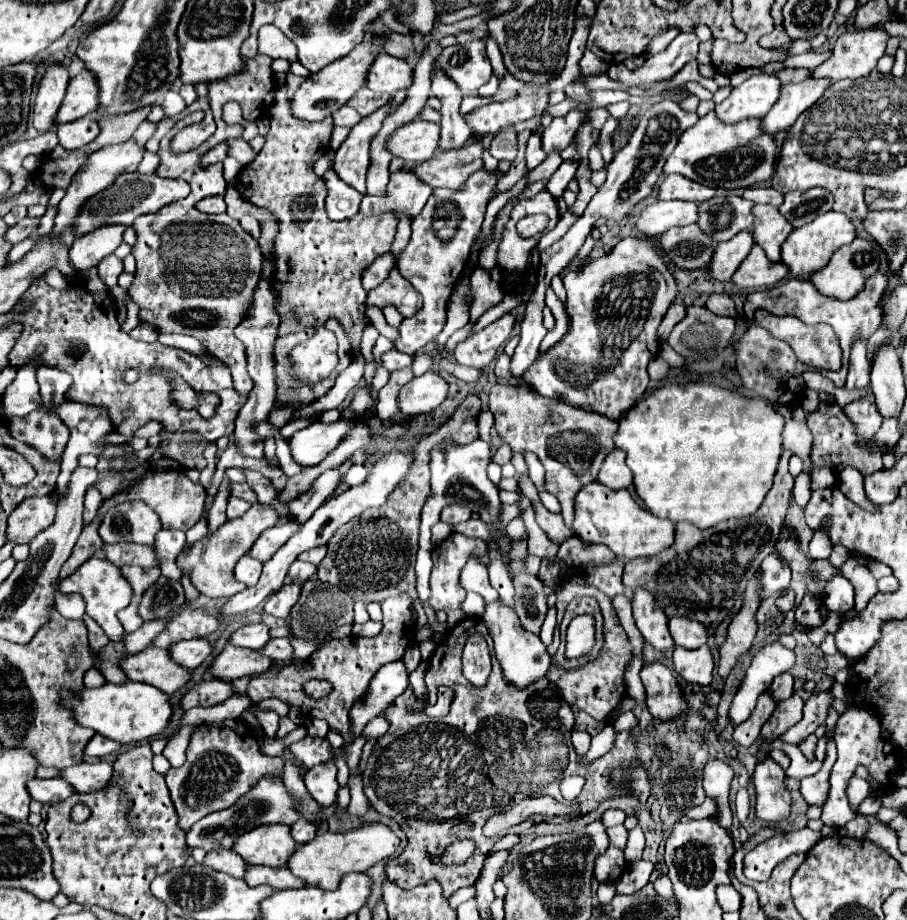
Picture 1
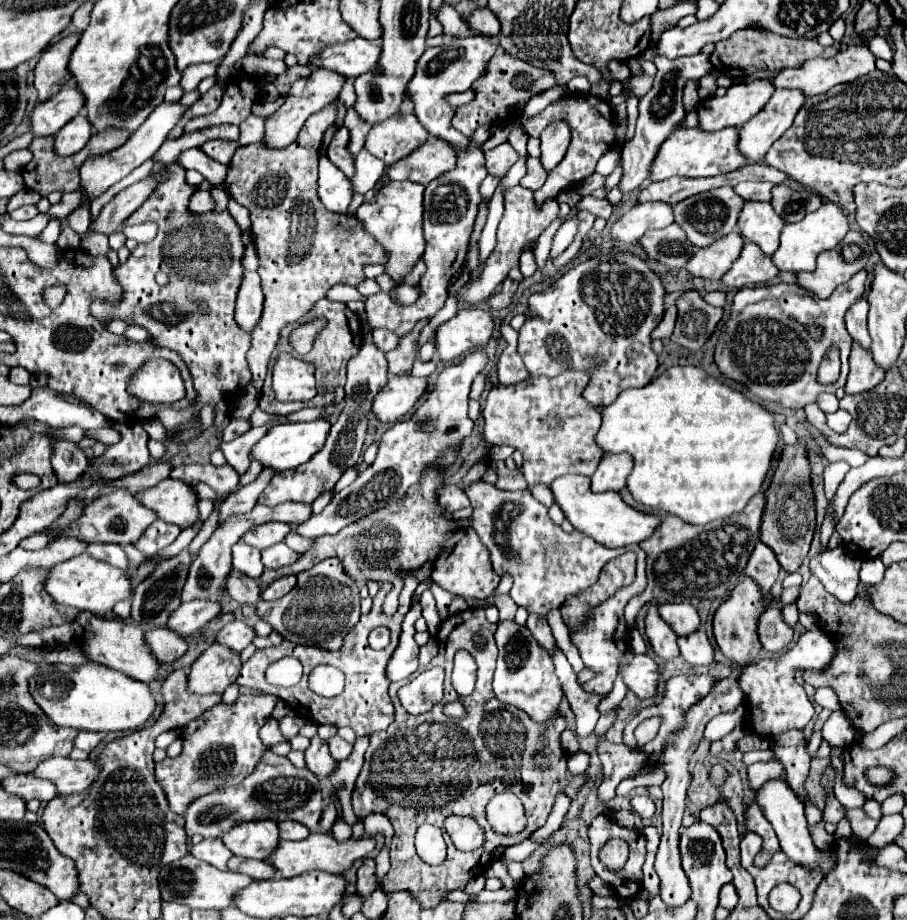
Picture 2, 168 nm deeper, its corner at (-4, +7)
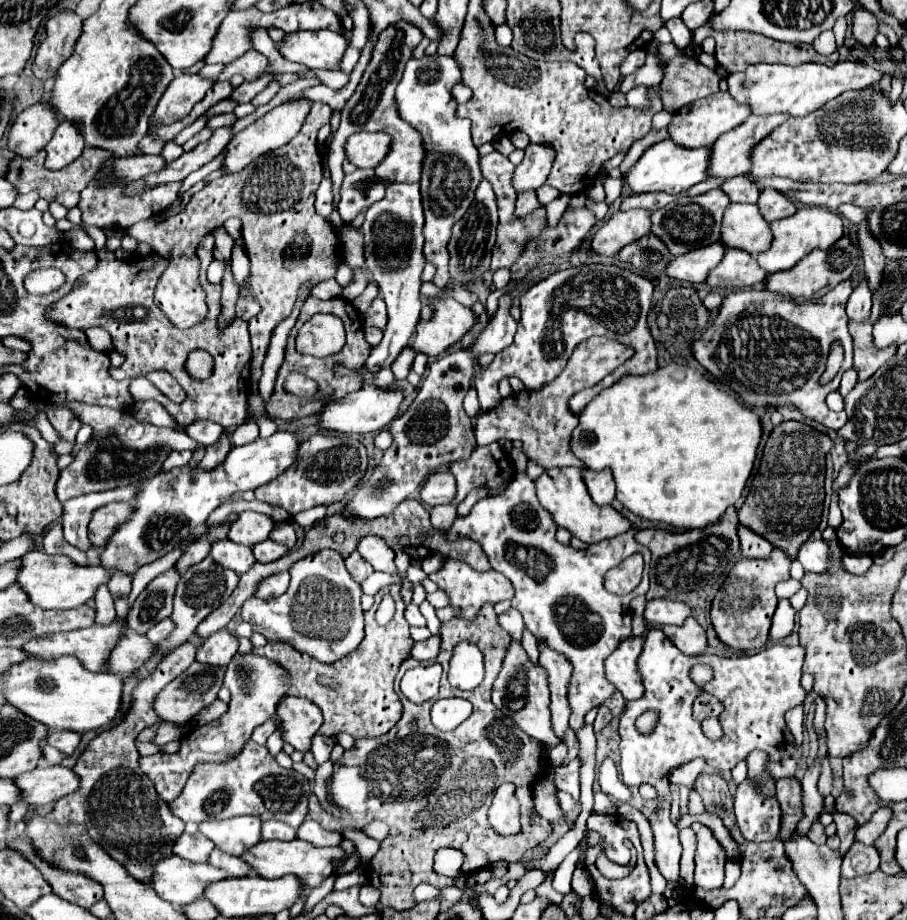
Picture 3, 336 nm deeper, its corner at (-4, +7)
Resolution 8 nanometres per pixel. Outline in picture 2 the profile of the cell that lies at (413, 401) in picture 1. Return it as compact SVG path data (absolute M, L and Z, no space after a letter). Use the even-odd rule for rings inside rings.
M413 375L389 377L387 385L377 393L371 411L379 421L395 423L413 409L413 405L425 391L427 391L425 377L413 377Z

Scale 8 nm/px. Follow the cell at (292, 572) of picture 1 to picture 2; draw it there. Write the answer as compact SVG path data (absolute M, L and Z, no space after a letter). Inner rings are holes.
M277 543L263 551L263 565L267 569L281 569L281 567L293 565L295 561L299 561L299 557L301 557L301 553L295 553L285 543Z

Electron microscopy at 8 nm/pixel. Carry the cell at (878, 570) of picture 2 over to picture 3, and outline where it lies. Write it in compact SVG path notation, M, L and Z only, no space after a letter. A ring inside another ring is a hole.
M845 553L845 555L843 555L843 567L845 567L849 573L863 575L871 565L873 565L873 559L867 557L867 555L853 555L853 553Z

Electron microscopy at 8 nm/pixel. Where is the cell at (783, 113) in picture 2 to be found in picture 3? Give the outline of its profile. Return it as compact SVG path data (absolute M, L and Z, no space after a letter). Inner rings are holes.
M751 115L739 127L723 133L715 145L711 145L709 155L709 179L719 177L723 181L743 175L751 167L751 149L759 143L767 133L787 121L787 115L769 115L757 117Z

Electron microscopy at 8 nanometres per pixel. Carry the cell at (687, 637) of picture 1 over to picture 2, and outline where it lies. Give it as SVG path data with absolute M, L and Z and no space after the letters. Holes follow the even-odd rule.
M669 603L669 605L661 605L659 613L671 625L671 629L677 635L689 635L689 633L693 633L695 629L701 627L699 613L697 613L697 609L693 605Z

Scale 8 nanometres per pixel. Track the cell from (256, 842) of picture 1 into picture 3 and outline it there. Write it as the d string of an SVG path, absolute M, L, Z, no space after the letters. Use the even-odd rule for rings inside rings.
M243 815L227 821L203 821L199 823L199 831L209 837L217 845L217 849L231 855L241 855L251 845L259 843L261 819Z

